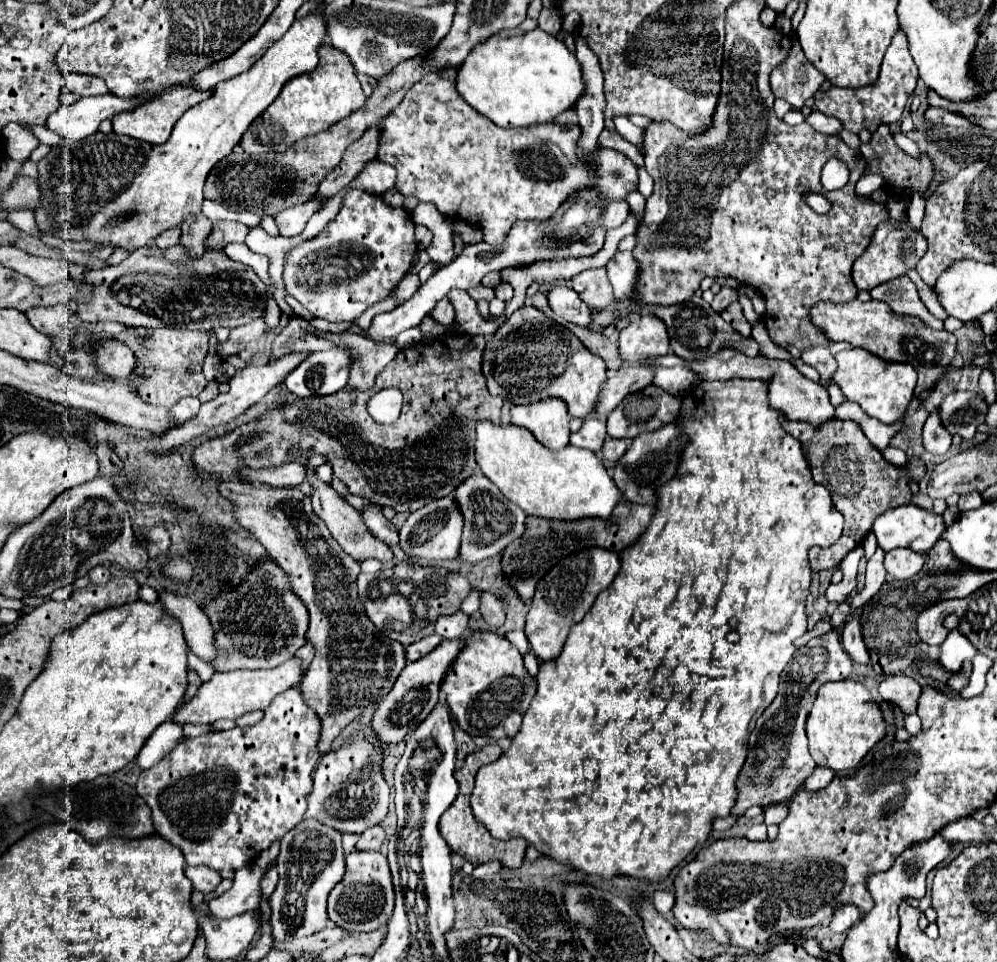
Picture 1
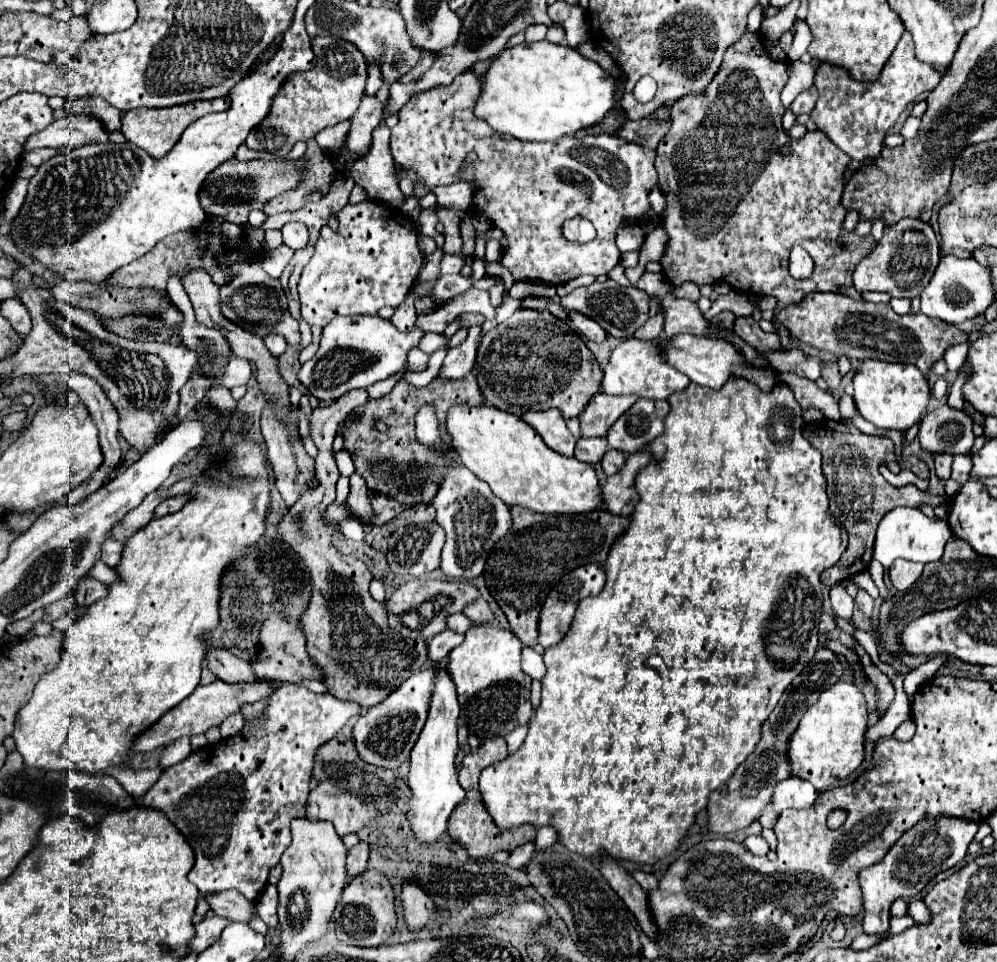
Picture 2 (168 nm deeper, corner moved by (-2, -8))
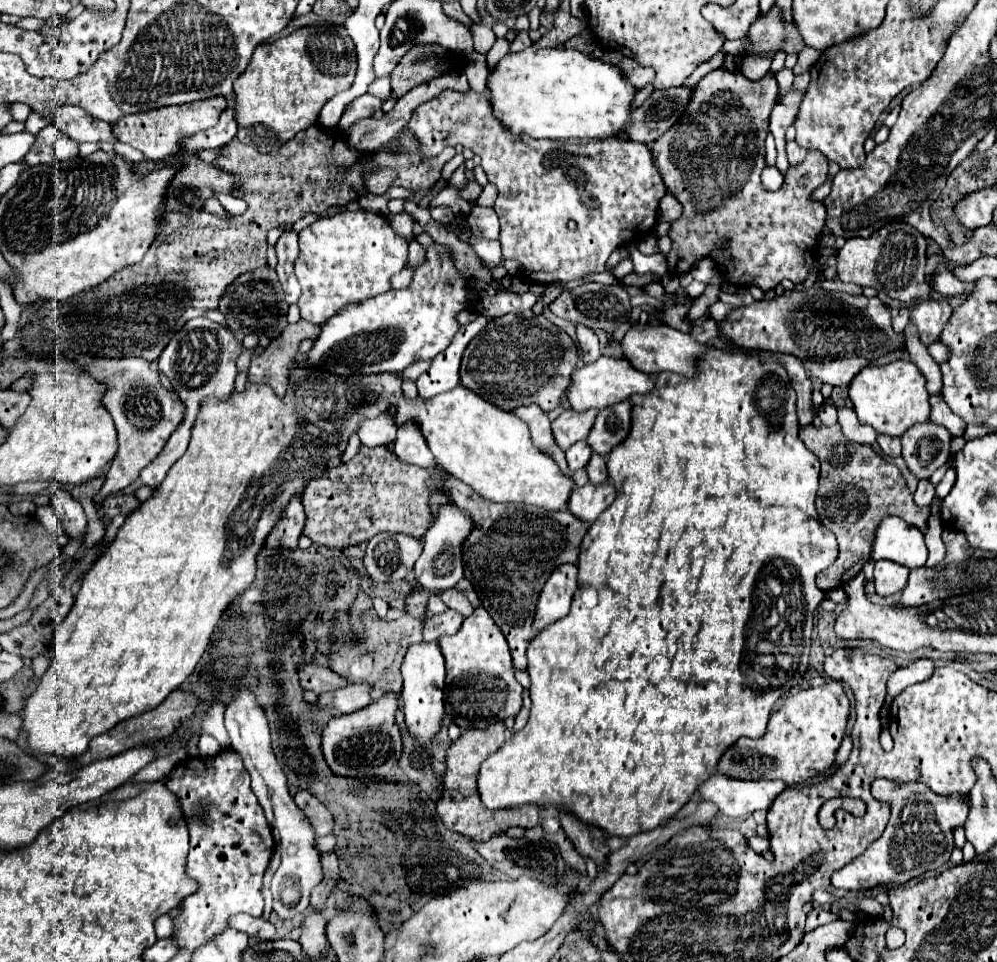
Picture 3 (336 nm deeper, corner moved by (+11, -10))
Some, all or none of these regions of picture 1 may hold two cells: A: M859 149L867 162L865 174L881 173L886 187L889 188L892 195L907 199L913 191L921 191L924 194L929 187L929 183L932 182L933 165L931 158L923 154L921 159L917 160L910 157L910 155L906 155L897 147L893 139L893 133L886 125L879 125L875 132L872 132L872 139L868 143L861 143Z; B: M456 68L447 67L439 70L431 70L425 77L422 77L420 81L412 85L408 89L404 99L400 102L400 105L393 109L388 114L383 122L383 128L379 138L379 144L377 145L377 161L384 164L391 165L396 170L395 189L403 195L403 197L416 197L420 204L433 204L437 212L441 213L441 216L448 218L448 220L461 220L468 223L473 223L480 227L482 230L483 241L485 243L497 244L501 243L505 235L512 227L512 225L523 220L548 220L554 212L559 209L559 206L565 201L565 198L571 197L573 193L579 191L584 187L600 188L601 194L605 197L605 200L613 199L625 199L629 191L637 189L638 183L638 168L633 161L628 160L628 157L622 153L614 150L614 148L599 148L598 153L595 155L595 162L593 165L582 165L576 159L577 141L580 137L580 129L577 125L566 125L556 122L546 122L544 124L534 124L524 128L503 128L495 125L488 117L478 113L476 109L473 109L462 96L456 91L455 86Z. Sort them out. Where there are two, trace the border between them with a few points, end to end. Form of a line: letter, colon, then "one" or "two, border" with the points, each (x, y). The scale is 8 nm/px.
A: one
B: one

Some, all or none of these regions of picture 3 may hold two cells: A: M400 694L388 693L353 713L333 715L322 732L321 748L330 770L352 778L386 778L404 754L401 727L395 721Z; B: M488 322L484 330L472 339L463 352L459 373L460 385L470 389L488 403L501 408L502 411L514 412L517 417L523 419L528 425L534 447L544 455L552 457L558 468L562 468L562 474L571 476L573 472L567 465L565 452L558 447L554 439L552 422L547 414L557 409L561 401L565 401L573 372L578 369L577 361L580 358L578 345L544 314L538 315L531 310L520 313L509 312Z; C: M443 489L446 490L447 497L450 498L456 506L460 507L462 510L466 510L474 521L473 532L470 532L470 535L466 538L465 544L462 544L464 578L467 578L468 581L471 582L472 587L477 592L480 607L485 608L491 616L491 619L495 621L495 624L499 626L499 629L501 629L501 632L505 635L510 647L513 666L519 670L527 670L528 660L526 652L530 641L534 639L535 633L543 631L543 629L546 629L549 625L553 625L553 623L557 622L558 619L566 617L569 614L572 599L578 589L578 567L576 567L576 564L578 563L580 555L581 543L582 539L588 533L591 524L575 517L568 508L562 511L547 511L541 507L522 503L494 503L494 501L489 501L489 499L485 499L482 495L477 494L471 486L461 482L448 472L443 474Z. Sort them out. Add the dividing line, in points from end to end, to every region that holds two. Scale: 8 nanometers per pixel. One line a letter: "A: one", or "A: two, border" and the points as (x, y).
A: one
B: two, border (514, 411), (518, 406), (535, 403), (546, 414)
C: two, border (575, 564), (561, 564), (544, 582), (538, 594), (533, 617), (533, 629), (535, 632)

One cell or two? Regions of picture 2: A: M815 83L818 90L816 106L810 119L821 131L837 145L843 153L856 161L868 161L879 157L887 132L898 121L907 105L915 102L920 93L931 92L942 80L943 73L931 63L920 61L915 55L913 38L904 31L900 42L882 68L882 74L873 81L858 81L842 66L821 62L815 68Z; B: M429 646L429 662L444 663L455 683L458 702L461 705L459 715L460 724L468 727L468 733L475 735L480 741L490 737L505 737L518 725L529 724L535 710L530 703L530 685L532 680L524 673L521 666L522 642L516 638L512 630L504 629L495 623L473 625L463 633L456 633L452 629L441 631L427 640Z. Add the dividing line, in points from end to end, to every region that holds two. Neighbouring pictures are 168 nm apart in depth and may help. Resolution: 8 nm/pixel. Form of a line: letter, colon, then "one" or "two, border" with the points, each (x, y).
A: one
B: two, border (465, 634), (463, 640), (447, 655), (445, 662)

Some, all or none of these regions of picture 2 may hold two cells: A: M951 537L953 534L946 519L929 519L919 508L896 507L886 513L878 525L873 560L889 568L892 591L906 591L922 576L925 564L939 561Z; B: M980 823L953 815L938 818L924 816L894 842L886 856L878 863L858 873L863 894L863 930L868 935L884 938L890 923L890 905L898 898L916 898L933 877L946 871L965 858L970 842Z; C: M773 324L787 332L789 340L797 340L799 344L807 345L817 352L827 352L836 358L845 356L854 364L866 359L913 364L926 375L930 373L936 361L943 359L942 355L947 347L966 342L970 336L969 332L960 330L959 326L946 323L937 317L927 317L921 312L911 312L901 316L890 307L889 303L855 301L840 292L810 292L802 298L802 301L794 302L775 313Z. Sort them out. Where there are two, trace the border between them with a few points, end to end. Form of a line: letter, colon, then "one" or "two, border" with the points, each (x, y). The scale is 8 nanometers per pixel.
A: two, border (924, 564), (898, 557), (889, 568)
B: one
C: one

